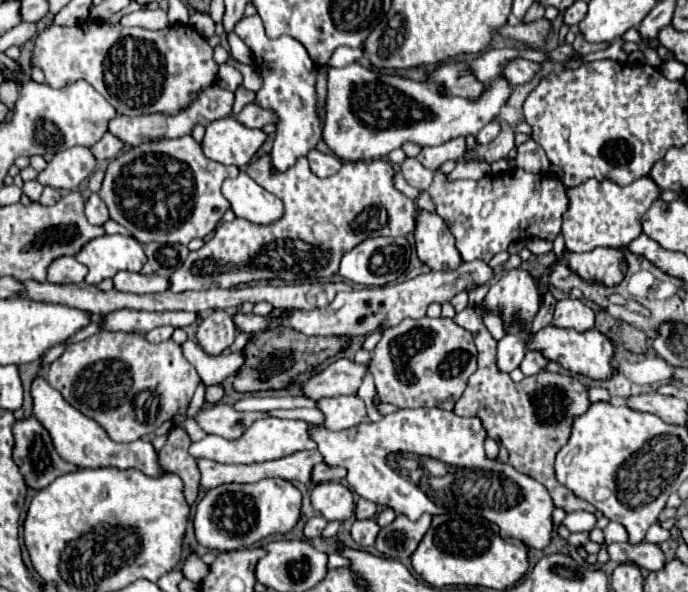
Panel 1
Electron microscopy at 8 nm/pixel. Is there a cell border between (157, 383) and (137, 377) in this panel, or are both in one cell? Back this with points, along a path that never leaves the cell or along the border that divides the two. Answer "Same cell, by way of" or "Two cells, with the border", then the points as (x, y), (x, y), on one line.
Same cell, by way of (148, 383)

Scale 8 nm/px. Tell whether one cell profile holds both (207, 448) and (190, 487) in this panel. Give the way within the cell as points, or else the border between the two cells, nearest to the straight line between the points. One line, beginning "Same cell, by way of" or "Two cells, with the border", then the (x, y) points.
Two cells, with the border (192, 442), (191, 446), (189, 447), (189, 453), (197, 460)

